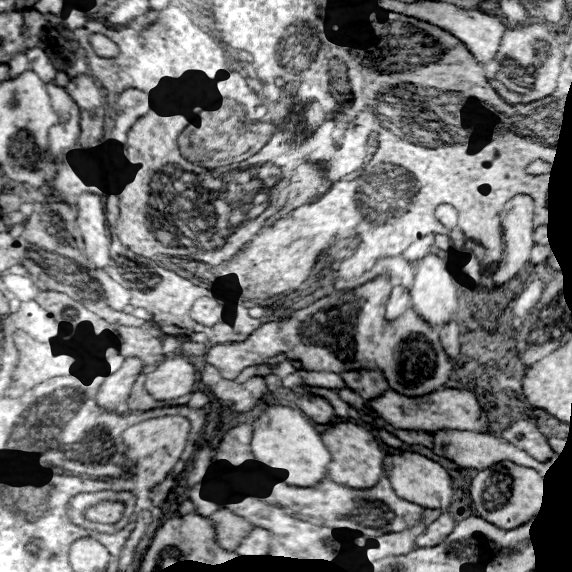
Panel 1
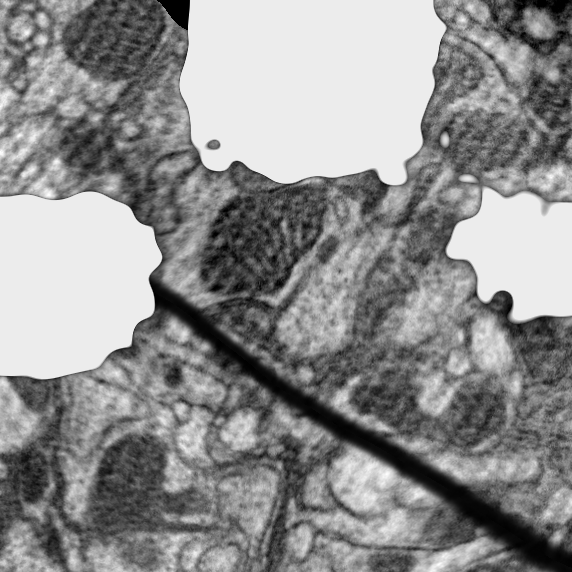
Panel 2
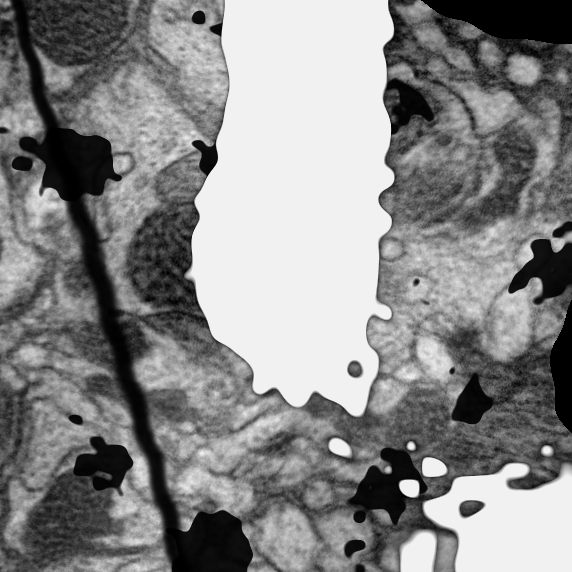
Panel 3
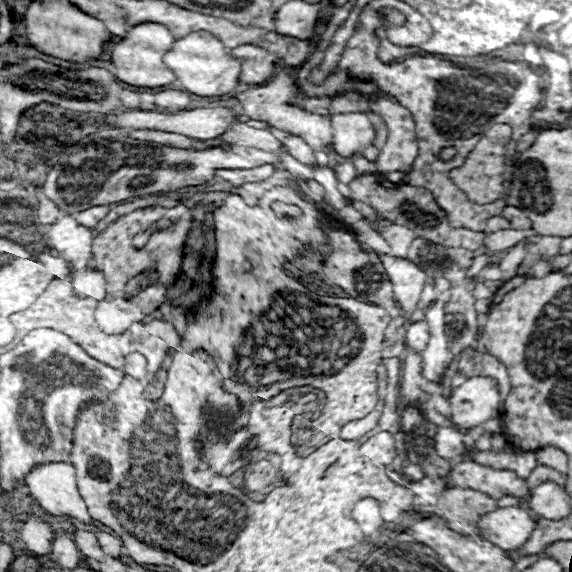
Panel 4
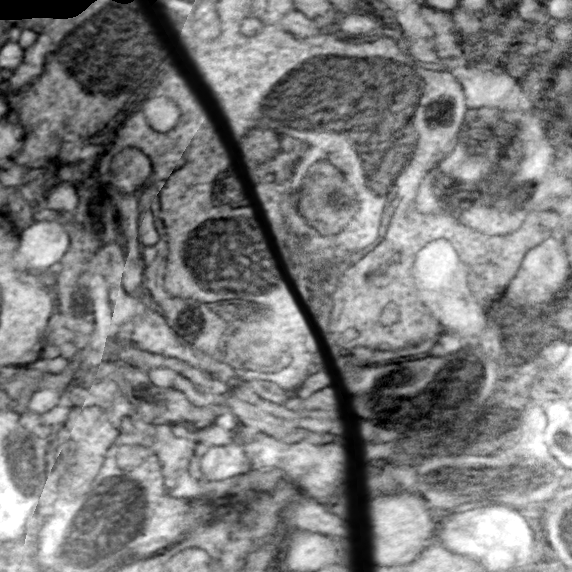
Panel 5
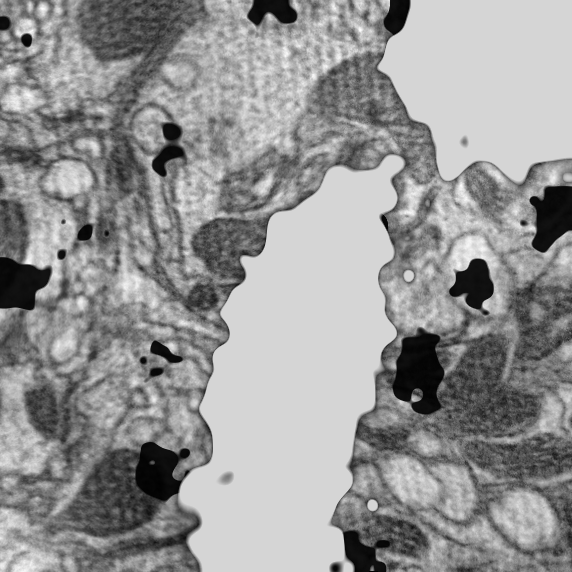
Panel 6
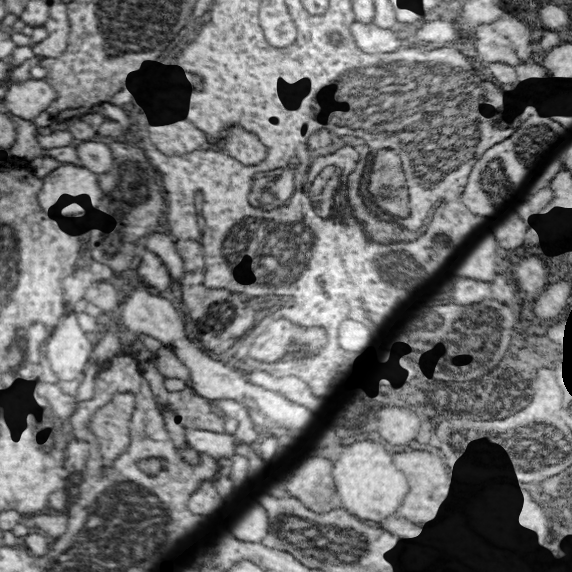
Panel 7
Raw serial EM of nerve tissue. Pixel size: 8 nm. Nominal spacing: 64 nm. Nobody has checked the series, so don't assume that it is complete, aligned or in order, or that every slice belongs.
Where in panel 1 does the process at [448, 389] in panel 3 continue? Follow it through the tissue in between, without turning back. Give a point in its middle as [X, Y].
[450, 337]

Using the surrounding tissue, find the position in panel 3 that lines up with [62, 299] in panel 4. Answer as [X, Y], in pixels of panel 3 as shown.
[470, 302]

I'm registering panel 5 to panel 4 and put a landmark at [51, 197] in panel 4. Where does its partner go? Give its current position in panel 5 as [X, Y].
[490, 367]

